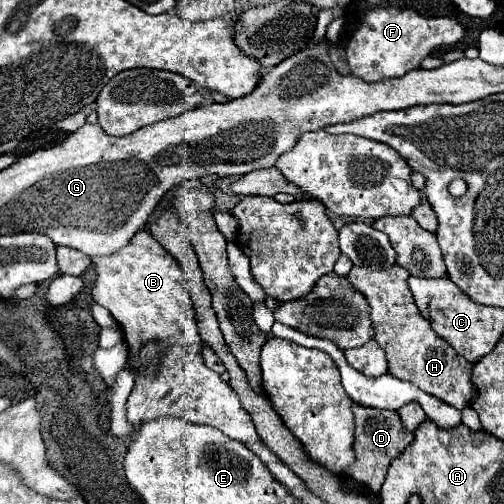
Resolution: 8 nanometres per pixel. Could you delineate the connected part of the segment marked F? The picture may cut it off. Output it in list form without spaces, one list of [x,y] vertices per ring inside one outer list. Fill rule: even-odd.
[[[376,7],[366,13],[360,29],[346,43],[346,61],[350,73],[368,83],[404,77],[408,71],[420,67],[422,59],[436,47],[456,45],[462,35],[464,29],[450,17],[422,17],[412,9]]]

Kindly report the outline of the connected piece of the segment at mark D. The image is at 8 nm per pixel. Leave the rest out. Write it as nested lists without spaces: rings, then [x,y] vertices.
[[[352,405],[356,417],[356,463],[352,465],[352,477],[364,485],[382,485],[386,477],[386,469],[414,439],[414,433],[408,433],[404,425],[400,425],[400,415],[396,411],[384,409],[368,409],[364,405]]]

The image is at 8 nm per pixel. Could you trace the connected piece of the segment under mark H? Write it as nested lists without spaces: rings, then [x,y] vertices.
[[[394,265],[392,269],[376,271],[368,267],[352,267],[348,273],[350,283],[356,291],[360,291],[370,307],[372,307],[372,323],[374,323],[374,341],[386,351],[388,373],[402,381],[416,383],[422,391],[442,399],[444,403],[464,409],[472,399],[472,363],[460,357],[446,341],[442,341],[434,329],[420,317],[418,307],[414,305],[412,293],[408,289],[406,279],[410,273]]]

